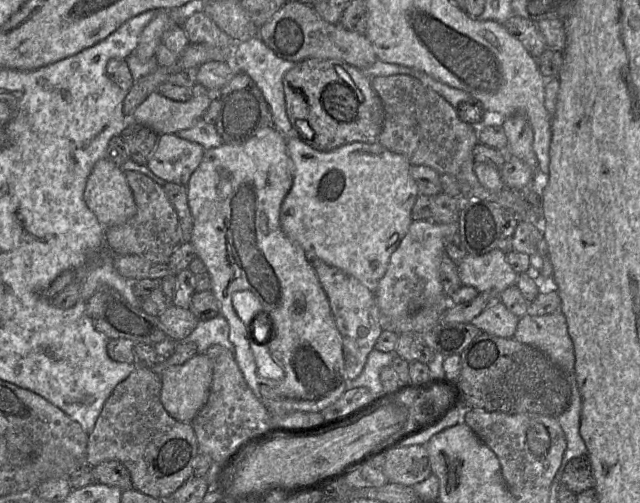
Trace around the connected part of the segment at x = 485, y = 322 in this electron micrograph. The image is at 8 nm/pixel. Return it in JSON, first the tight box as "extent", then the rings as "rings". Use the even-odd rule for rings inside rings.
{"extent":[471,300,520,338],"rings":[[[500,300],[485,308],[471,323],[482,332],[503,338],[513,338],[520,318]]]}

